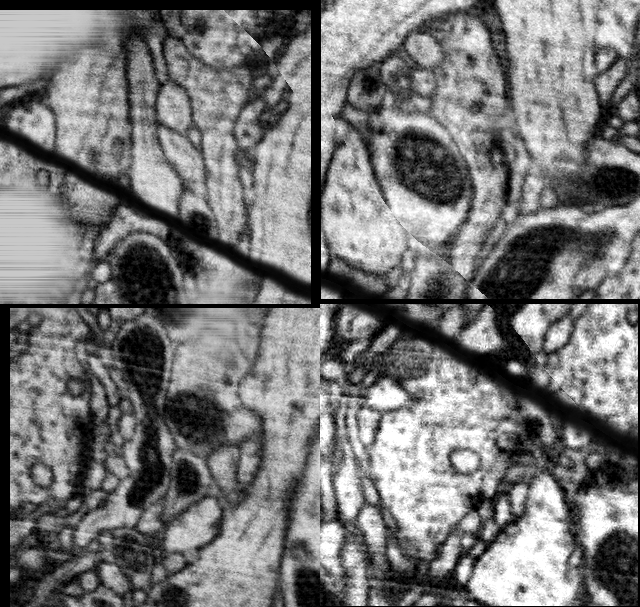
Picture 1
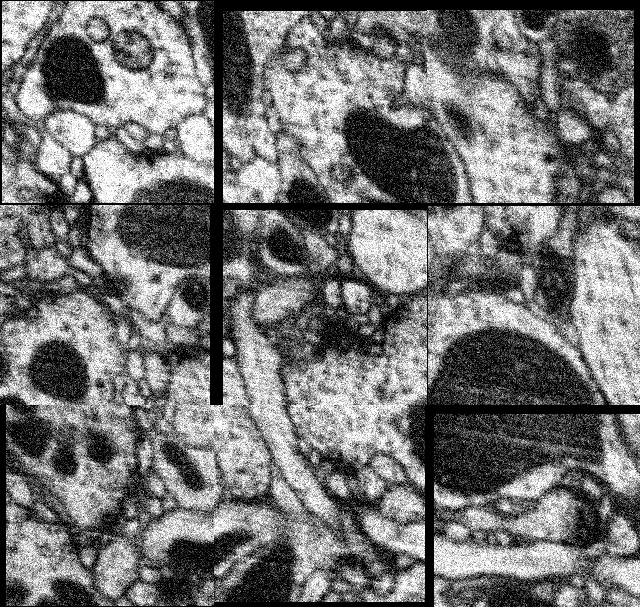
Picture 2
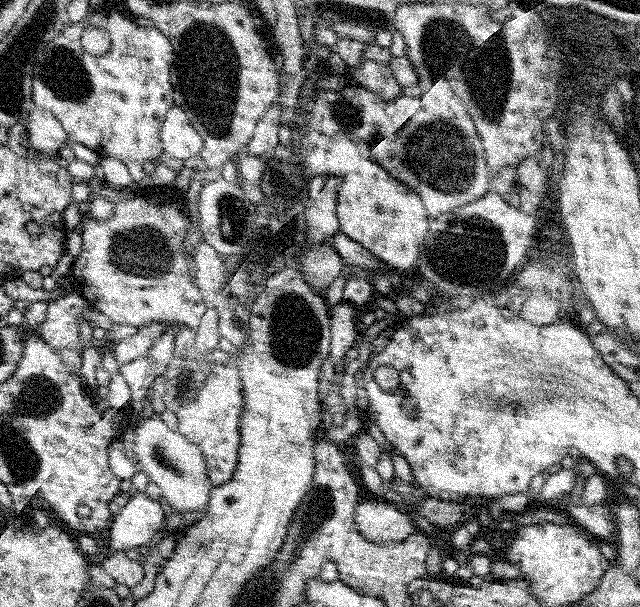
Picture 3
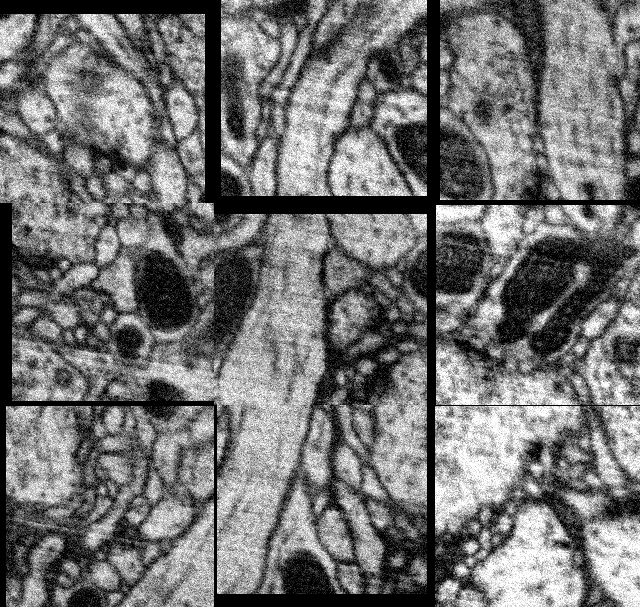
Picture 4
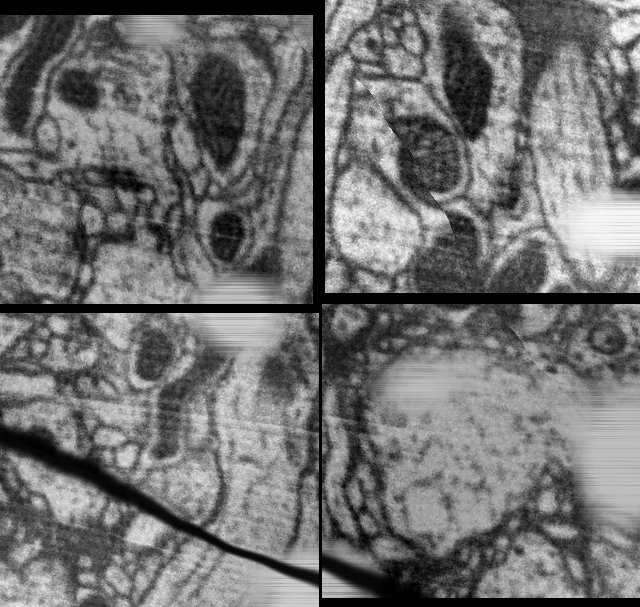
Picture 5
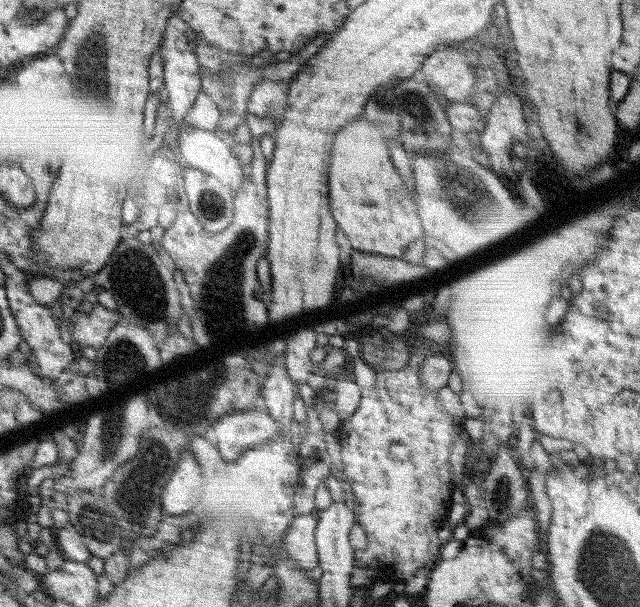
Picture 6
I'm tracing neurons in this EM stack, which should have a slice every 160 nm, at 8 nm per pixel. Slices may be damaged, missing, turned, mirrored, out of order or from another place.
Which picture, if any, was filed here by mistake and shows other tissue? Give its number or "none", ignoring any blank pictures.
none

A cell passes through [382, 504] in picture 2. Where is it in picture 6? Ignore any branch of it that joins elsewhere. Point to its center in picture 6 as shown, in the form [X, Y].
[300, 543]

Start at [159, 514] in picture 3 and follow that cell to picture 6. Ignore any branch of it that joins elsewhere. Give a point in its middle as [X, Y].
[185, 492]

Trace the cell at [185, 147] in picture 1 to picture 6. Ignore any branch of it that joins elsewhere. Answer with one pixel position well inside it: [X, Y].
[209, 150]

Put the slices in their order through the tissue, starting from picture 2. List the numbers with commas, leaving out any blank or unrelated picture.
2, 3, 5, 4, 1, 6

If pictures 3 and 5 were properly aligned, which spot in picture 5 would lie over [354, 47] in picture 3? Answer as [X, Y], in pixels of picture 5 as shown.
[361, 20]

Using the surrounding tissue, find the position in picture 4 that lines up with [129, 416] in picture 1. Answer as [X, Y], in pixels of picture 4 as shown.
[110, 412]

